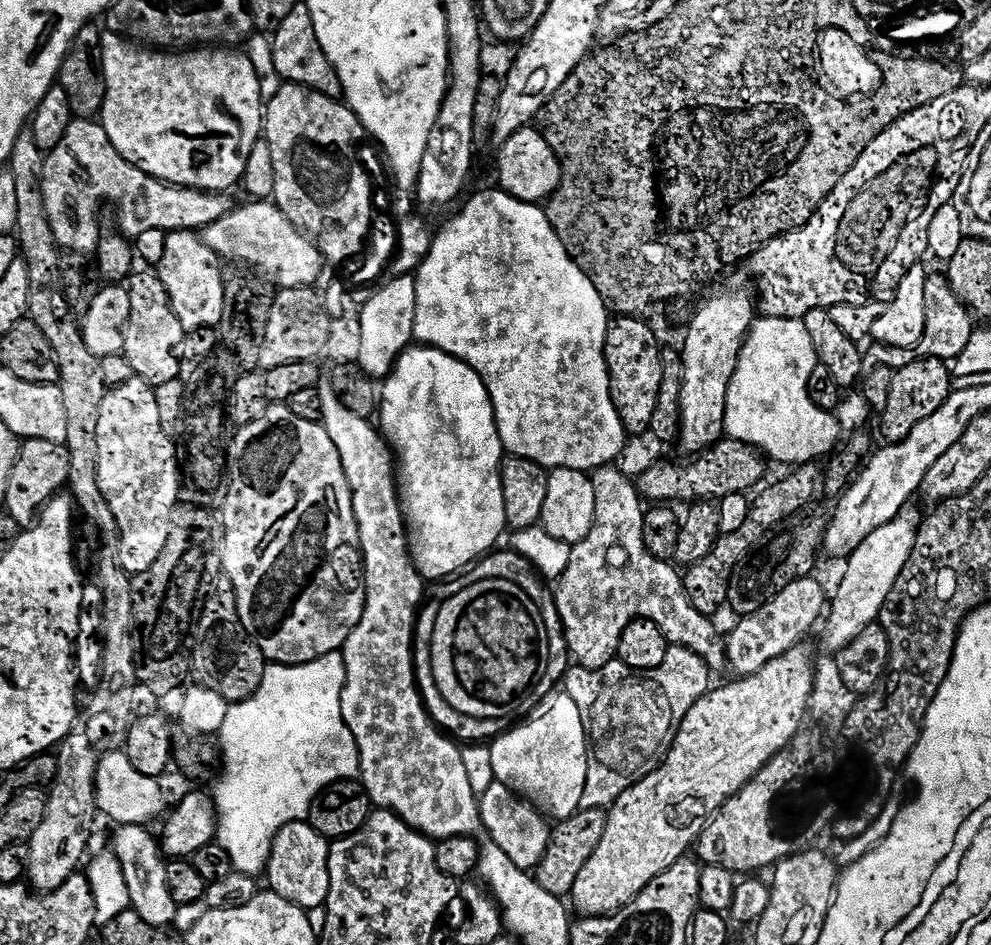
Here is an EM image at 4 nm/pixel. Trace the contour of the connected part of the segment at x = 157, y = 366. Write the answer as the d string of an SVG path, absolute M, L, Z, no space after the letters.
M136 270L128 277L126 287L130 294L130 322L126 326L122 355L130 362L133 377L153 386L177 379L181 375L180 351L186 333L182 322L178 322L178 314L174 314L170 306L166 286L162 286L155 271Z

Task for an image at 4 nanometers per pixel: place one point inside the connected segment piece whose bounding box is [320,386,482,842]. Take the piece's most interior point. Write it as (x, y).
(408, 766)

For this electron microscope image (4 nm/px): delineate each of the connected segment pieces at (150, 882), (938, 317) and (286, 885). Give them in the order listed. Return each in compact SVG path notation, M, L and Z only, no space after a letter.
M126 824L115 829L116 848L120 864L124 867L126 890L130 890L131 911L142 918L142 922L150 922L150 926L168 928L176 923L178 905L170 898L170 890L166 887L166 860L155 835L148 833L147 827L138 824Z
M929 274L926 278L926 330L913 349L886 347L885 344L873 343L872 349L864 352L865 369L875 370L877 367L892 369L905 368L918 359L934 359L951 362L958 354L962 354L970 342L974 331L974 320L971 312L961 303L948 284L947 275Z
M307 822L287 824L274 838L266 877L267 887L278 893L286 902L294 902L305 910L323 909L330 894L330 842Z

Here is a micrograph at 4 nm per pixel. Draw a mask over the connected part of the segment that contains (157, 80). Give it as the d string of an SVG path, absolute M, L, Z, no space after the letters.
M105 31L102 35L102 62L104 63L104 81L106 82L106 102L102 113L102 123L114 150L122 154L126 162L135 168L141 168L146 174L164 180L167 184L177 184L179 188L193 188L199 192L231 193L232 187L239 185L244 178L246 162L250 150L262 139L264 130L264 109L266 101L260 92L260 75L254 70L250 58L243 51L229 50L224 46L200 46L195 50L153 50L141 46L116 32Z

